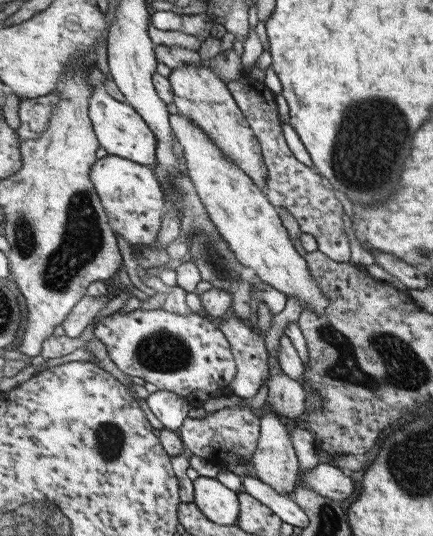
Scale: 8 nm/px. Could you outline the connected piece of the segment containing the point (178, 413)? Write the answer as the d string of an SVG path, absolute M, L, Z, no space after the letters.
M158 390L146 398L150 410L164 425L164 429L178 431L190 415L192 404L187 398L168 391Z

